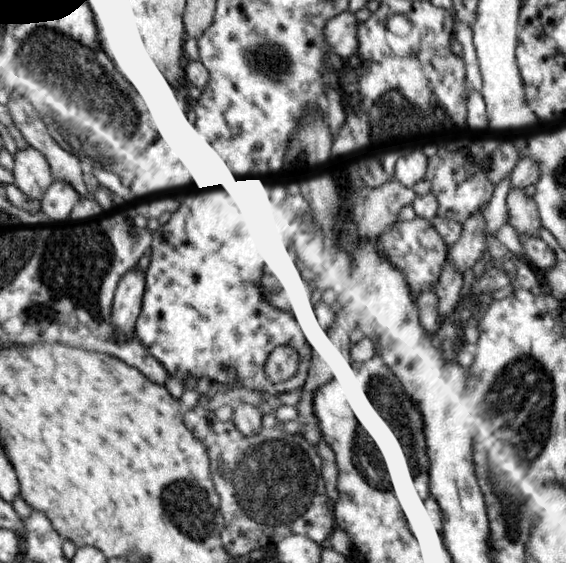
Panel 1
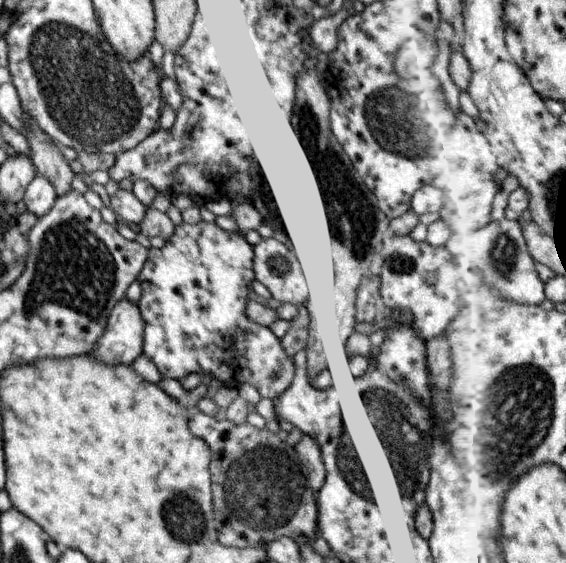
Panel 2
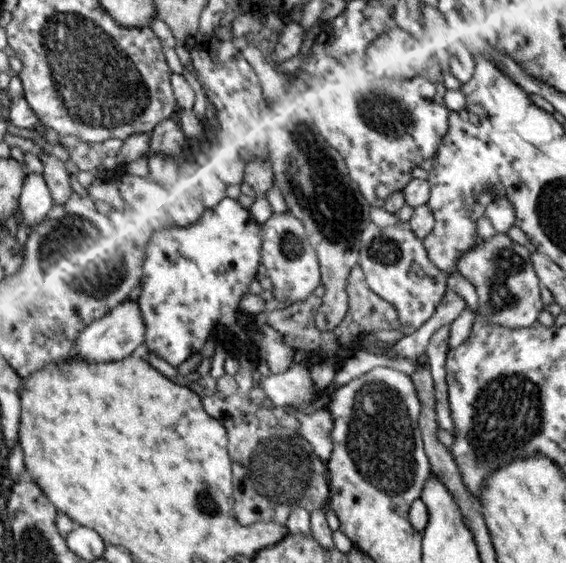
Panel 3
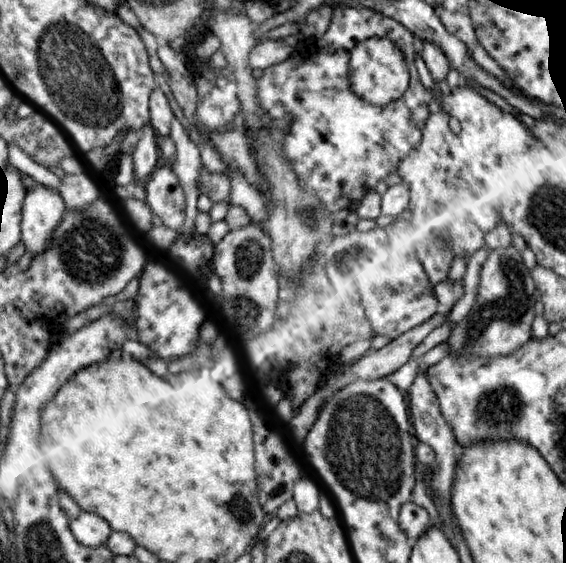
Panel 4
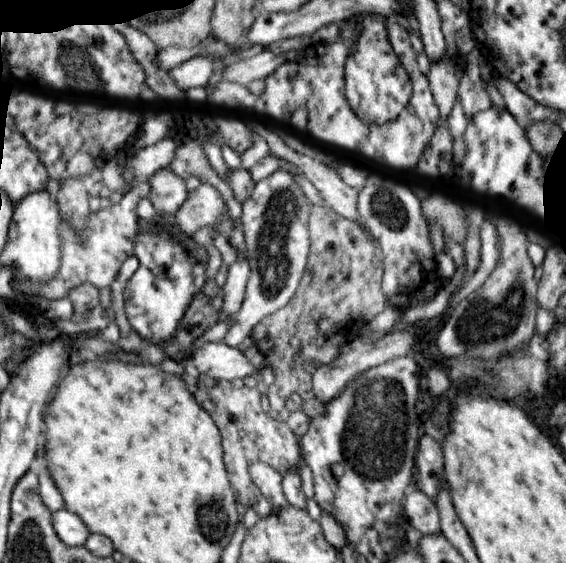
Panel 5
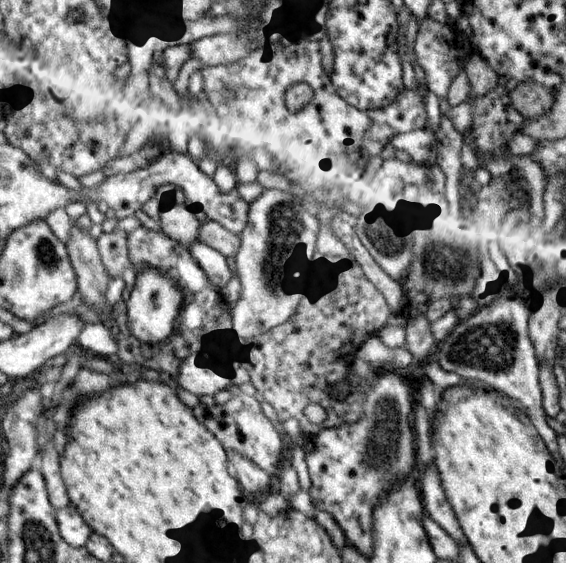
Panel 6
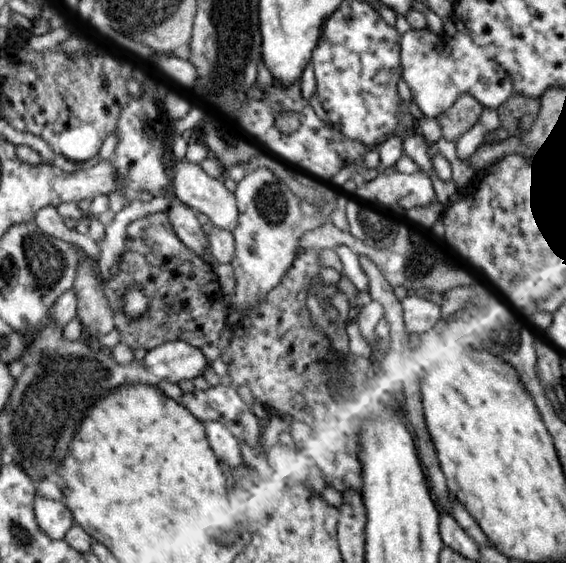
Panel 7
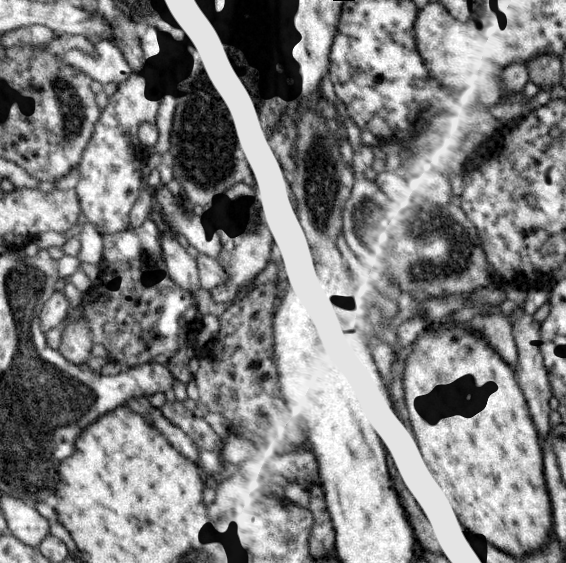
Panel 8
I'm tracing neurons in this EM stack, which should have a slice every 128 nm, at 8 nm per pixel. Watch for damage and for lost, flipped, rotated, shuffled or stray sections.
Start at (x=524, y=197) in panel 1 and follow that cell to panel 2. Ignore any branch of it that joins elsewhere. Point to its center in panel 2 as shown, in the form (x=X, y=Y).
(x=543, y=249)

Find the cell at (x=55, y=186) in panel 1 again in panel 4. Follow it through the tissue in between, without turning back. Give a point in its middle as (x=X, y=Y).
(x=42, y=209)

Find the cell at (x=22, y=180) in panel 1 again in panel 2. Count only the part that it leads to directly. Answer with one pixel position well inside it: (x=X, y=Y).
(x=18, y=170)

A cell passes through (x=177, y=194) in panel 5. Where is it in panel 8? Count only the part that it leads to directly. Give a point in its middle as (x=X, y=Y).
(x=184, y=270)

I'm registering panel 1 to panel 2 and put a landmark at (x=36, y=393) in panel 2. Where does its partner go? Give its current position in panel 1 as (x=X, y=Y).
(x=33, y=388)

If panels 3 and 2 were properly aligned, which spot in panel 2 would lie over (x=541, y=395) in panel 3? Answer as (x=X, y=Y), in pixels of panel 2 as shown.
(x=550, y=384)

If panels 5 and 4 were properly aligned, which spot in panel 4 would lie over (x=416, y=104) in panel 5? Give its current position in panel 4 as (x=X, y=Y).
(x=409, y=96)

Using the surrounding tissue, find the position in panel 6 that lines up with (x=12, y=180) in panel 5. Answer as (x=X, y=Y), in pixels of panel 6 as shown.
(x=16, y=198)

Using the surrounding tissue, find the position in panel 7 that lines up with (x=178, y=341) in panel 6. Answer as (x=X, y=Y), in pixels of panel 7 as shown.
(x=171, y=333)

